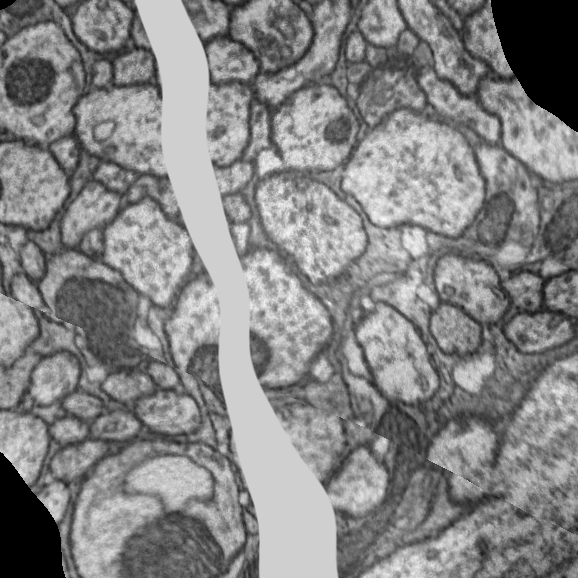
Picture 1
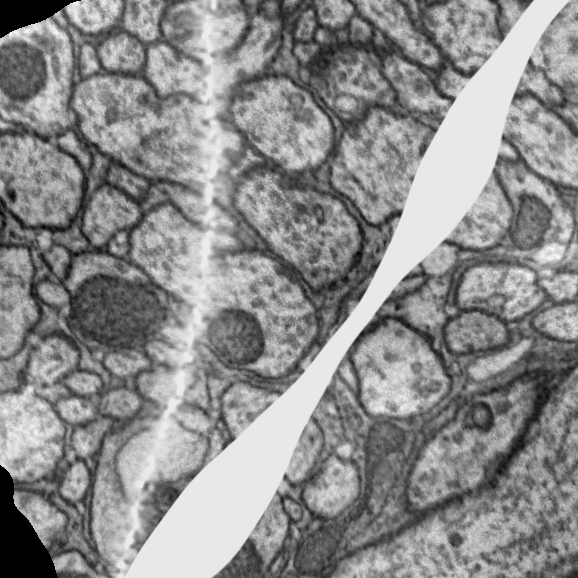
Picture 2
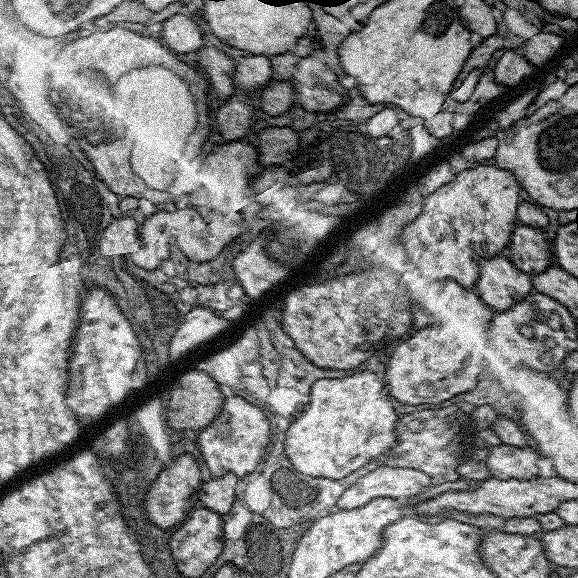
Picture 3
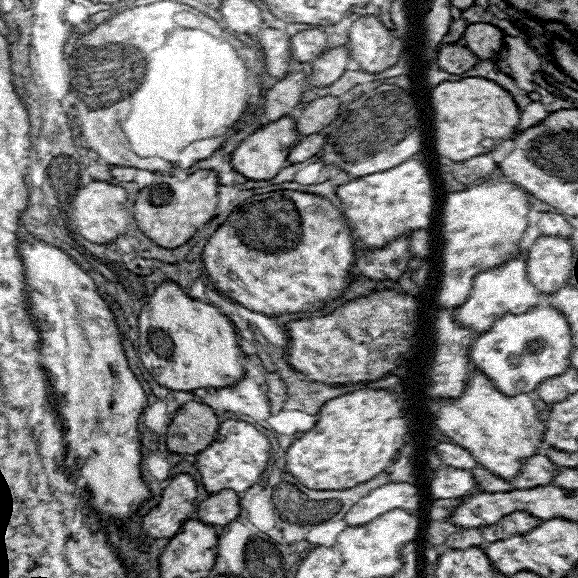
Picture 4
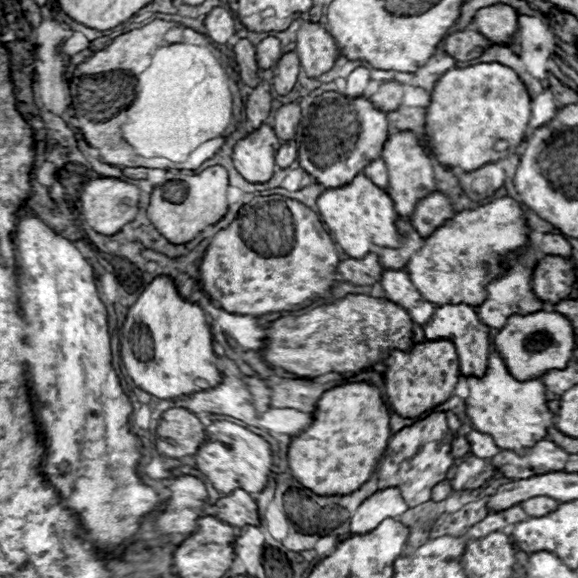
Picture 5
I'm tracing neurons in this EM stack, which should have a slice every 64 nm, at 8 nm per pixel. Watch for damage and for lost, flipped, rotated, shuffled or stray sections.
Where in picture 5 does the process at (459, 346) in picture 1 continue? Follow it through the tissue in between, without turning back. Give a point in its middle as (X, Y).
(182, 429)

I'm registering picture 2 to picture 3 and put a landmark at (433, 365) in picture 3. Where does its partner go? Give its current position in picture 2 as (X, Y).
(284, 123)

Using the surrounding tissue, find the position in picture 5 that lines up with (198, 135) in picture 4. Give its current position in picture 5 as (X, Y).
(199, 139)

